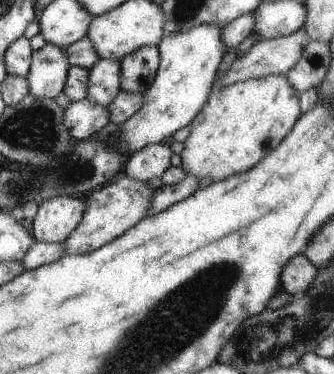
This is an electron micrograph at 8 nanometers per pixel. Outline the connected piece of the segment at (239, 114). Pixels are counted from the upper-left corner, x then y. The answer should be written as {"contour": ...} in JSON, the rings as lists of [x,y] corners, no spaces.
{"contour":[[[269,75],[251,80],[244,80],[214,88],[211,90],[206,105],[201,112],[190,122],[190,135],[184,143],[181,152],[183,170],[188,176],[198,178],[212,177],[214,181],[222,181],[230,175],[244,173],[250,167],[254,167],[258,161],[262,161],[272,149],[280,145],[280,141],[292,131],[294,123],[300,117],[300,94],[288,83],[286,75]]]}

